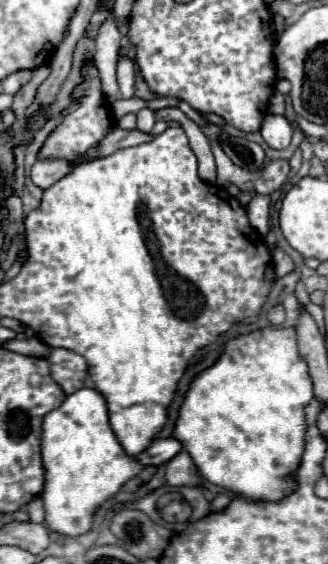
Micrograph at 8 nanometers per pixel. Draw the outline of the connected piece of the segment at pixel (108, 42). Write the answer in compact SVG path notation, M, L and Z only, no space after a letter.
M105 20L95 38L95 64L101 76L103 94L109 102L121 98L117 78L115 78L119 48L121 48L121 30L115 20Z

